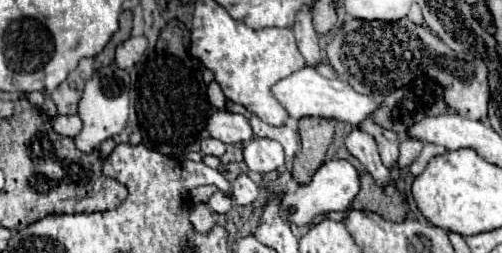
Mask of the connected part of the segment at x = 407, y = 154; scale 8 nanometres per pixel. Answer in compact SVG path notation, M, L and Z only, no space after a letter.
M404 138L400 142L400 158L398 158L398 166L404 168L404 166L410 166L412 160L420 154L422 150L422 142L420 140L412 140L412 138Z

